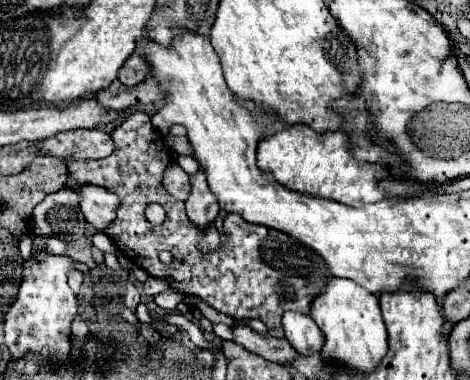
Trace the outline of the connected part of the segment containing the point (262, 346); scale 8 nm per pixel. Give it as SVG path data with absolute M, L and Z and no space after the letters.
M234 326L234 340L246 350L276 362L276 364L292 364L298 358L298 352L292 354L292 346L286 338L274 338L270 334L258 334L248 326Z

